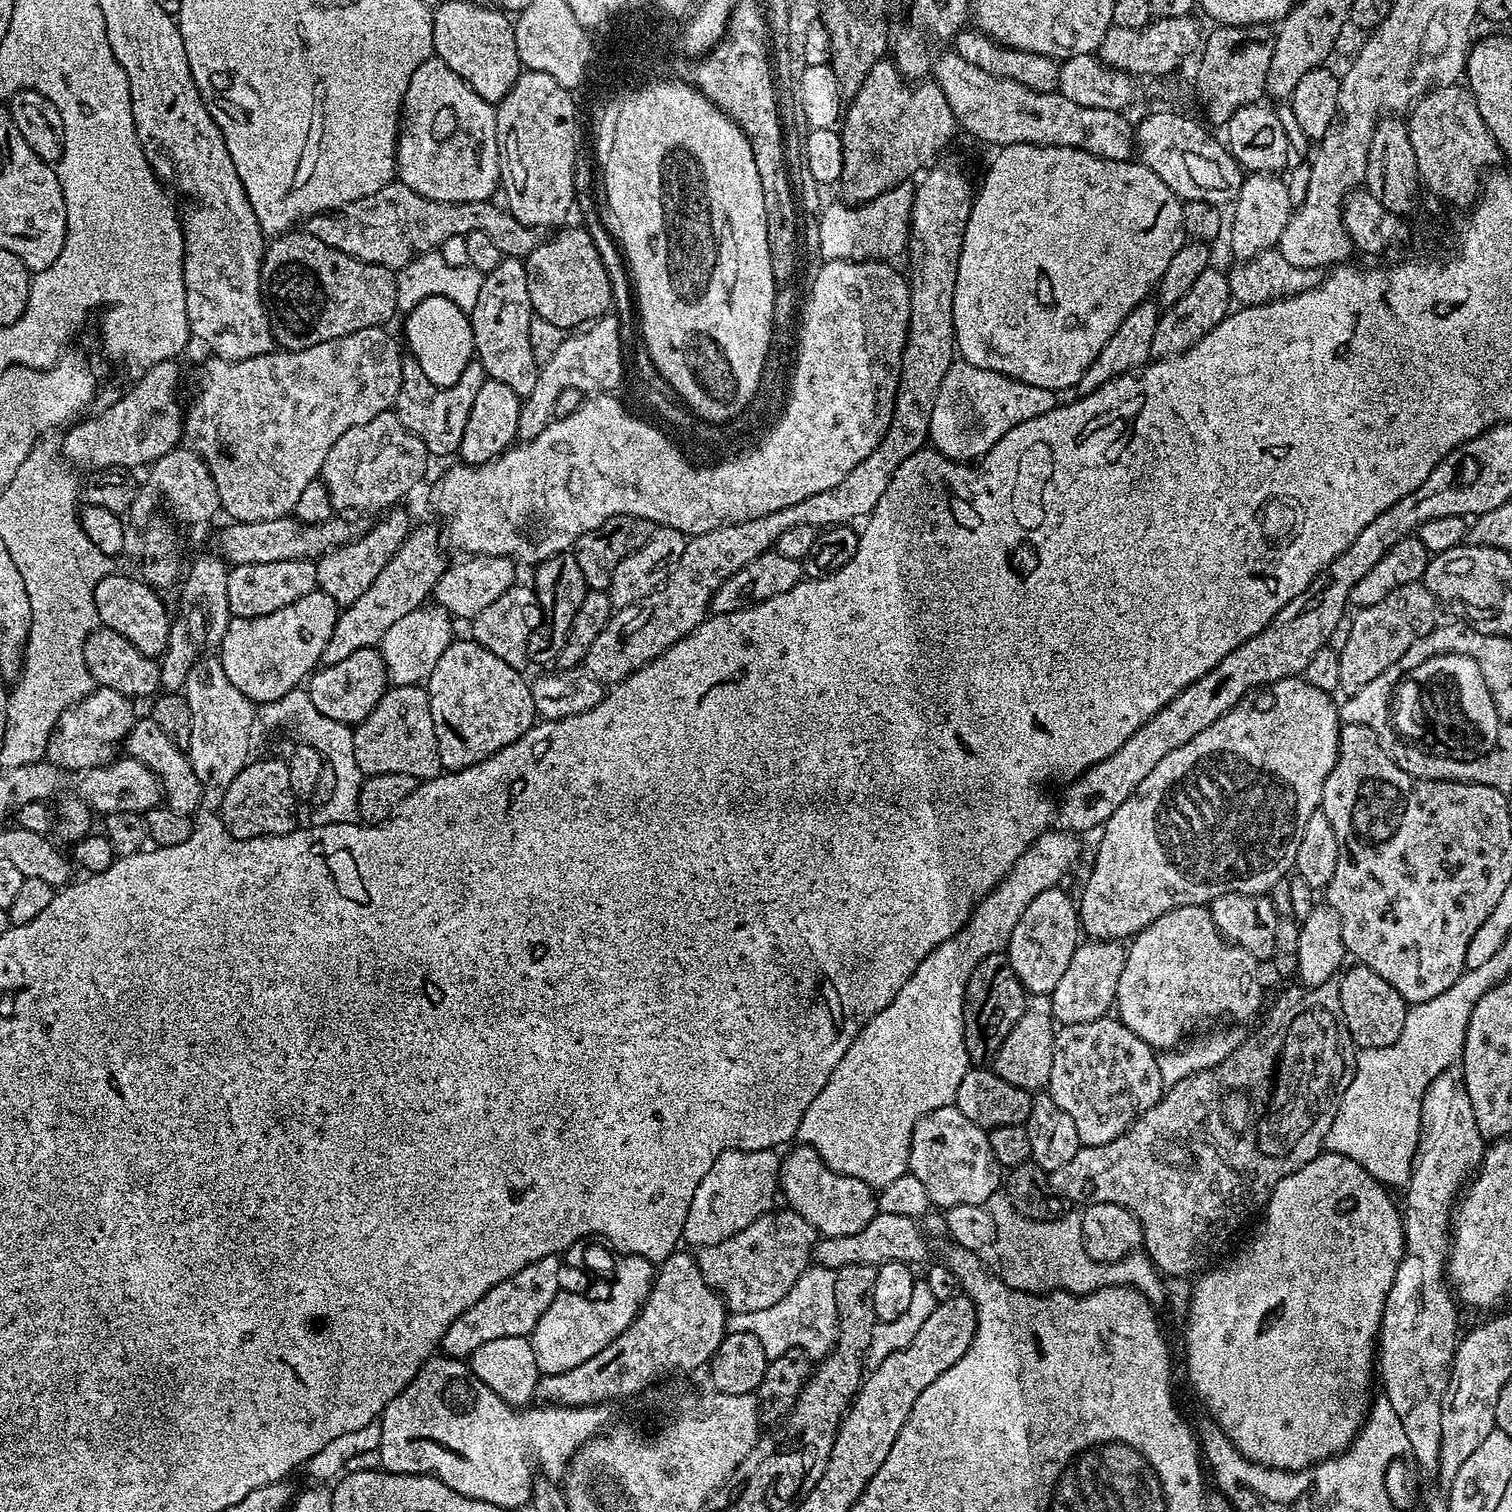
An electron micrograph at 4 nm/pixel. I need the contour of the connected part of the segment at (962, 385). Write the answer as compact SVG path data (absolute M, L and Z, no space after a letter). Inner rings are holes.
M956 358L942 378L938 398L934 398L934 414L930 414L928 438L931 447L948 460L960 462L960 452L965 447L979 458L991 450L994 442L1002 438L1002 434L1006 434L1022 422L1030 422L1030 418L1046 414L1051 408L1057 407L1057 404L1057 393L1042 386L1030 386L1030 382L1022 382L1013 376L998 374L994 370L975 368L965 360ZM960 396L972 411L973 424L969 426L968 437L965 440L964 412L960 409Z

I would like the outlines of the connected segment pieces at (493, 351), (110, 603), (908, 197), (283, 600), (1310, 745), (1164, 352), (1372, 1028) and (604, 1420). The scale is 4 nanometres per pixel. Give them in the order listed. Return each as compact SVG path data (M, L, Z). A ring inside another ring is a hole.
M502 258L494 270L485 276L482 286L478 290L478 302L474 302L470 319L472 322L472 337L476 343L475 359L484 368L485 377L497 380L510 386L521 398L528 396L534 390L534 382L538 382L540 369L534 360L534 353L530 348L530 322L534 313L530 302L530 292L527 289L527 266L520 258Z
M113 574L99 580L92 603L95 615L103 627L112 628L122 634L122 638L134 642L134 646L138 646L142 654L159 658L168 648L173 621L173 617L168 616L168 608L160 596L163 595L143 579L135 580L132 576Z
M905 182L864 204L825 203L817 222L823 259L892 262L895 256L905 255L910 244L913 191L913 185Z
M311 559L238 564L228 573L230 610L233 616L242 618L274 614L274 610L282 610L282 606L290 606L290 602L298 602L298 598L315 591L316 566Z
M1291 676L1285 680L1279 680L1273 684L1267 685L1247 696L1243 700L1239 700L1233 708L1227 712L1222 718L1218 718L1218 722L1206 726L1206 730L1202 730L1202 734L1194 734L1194 738L1190 738L1190 742L1185 742L1183 746L1178 746L1174 750L1170 750L1170 754L1166 754L1166 758L1162 758L1162 762L1158 762L1158 766L1154 766L1154 770L1150 770L1150 774L1146 774L1146 778L1142 778L1142 782L1138 782L1138 786L1134 790L1134 794L1130 794L1130 798L1126 798L1126 802L1122 802L1122 806L1118 806L1118 810L1114 810L1114 814L1110 814L1110 818L1102 825L1102 831L1099 833L1100 845L1096 848L1096 857L1092 860L1092 869L1088 872L1088 881L1084 884L1084 889L1078 895L1078 911L1080 913L1080 926L1085 933L1088 932L1093 941L1117 941L1124 942L1142 931L1146 926L1150 926L1150 922L1154 922L1158 918L1162 918L1162 914L1166 914L1175 908L1182 906L1194 906L1195 904L1207 905L1214 898L1218 898L1222 894L1230 894L1237 892L1238 894L1250 894L1251 896L1259 896L1261 894L1271 893L1274 882L1285 879L1293 871L1296 855L1298 854L1298 842L1302 838L1302 830L1306 826L1306 822L1310 822L1310 814L1314 814L1320 808L1320 799L1322 798L1322 786L1326 782L1326 778L1330 774L1330 770L1334 770L1334 762L1340 753L1340 729L1342 721L1338 711L1337 701L1332 701L1333 697L1327 692L1318 690L1318 686L1310 686L1307 680L1300 676Z
M1216 266L1202 270L1194 286L1190 286L1190 291L1183 298L1178 298L1174 306L1161 311L1160 321L1154 330L1152 356L1181 356L1190 346L1194 346L1194 342L1198 342L1198 338L1205 336L1218 322L1222 322L1233 304L1227 275L1223 271L1219 272Z
M1356 962L1348 973L1339 977L1340 1001L1342 1002L1342 1018L1348 1027L1351 1043L1357 1049L1381 1048L1398 1042L1398 1034L1402 1034L1402 1026L1406 1026L1406 1014L1410 1005L1382 978L1374 974L1366 965Z
M437 1354L431 1360L427 1360L422 1366L422 1370L418 1370L418 1374L406 1386L406 1390L402 1390L402 1394L398 1394L391 1402L384 1407L378 1419L382 1426L382 1442L380 1443L380 1468L386 1472L397 1472L398 1474L410 1474L411 1476L437 1476L442 1482L446 1482L446 1486L450 1486L450 1490L458 1490L458 1494L462 1494L466 1498L478 1498L482 1502L490 1502L494 1506L502 1506L506 1510L512 1508L520 1508L529 1503L532 1498L532 1485L534 1474L532 1467L537 1464L541 1468L543 1475L548 1478L563 1477L568 1463L572 1461L572 1455L584 1445L585 1440L591 1440L593 1436L599 1436L601 1432L609 1427L608 1408L598 1404L587 1404L581 1408L561 1408L559 1404L544 1404L543 1406L527 1406L523 1408L513 1408L494 1394L489 1386L486 1386L481 1379L472 1373L469 1365L464 1360L453 1360L451 1356Z

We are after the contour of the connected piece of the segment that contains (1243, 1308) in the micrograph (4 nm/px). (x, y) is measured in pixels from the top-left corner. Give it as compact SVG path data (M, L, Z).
M1325 1150L1319 1156L1315 1156L1310 1162L1306 1162L1306 1166L1294 1170L1294 1174L1282 1178L1282 1182L1278 1182L1278 1186L1274 1186L1271 1198L1268 1199L1267 1204L1262 1209L1262 1215L1259 1217L1259 1220L1261 1219L1260 1225L1257 1226L1256 1233L1245 1242L1244 1248L1237 1250L1236 1256L1230 1257L1225 1264L1217 1263L1215 1266L1209 1267L1195 1277L1194 1283L1196 1285L1193 1286L1192 1297L1188 1300L1188 1325L1184 1328L1184 1368L1188 1371L1189 1382L1196 1387L1197 1398L1208 1407L1208 1412L1212 1415L1209 1417L1228 1435L1233 1446L1246 1458L1250 1458L1259 1464L1264 1464L1268 1468L1285 1468L1288 1472L1301 1472L1304 1468L1311 1468L1313 1464L1319 1464L1320 1461L1327 1460L1329 1456L1335 1456L1336 1453L1343 1452L1352 1443L1355 1436L1360 1433L1360 1429L1364 1427L1364 1417L1367 1416L1368 1409L1374 1399L1372 1380L1374 1384L1374 1365L1378 1360L1378 1337L1380 1335L1382 1314L1386 1306L1386 1298L1390 1294L1390 1286L1394 1282L1394 1274L1406 1255L1404 1218L1397 1201L1395 1204L1391 1195L1393 1196L1393 1193L1385 1185L1378 1183L1361 1164L1337 1152Z

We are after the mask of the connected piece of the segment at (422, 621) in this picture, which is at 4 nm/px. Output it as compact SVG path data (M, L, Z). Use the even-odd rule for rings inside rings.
M421 606L410 610L403 618L398 618L390 630L380 639L378 648L384 654L384 665L388 668L388 678L393 685L423 685L434 666L438 666L438 658L450 646L454 639L452 633L453 617L446 609L439 606Z

